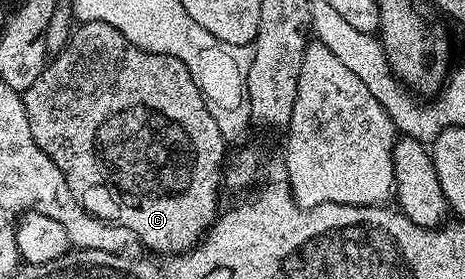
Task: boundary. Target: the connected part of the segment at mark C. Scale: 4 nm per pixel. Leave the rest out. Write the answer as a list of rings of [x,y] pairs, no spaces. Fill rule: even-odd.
[[[89,20],[78,25],[79,29],[70,33],[67,45],[48,63],[42,74],[29,86],[27,92],[22,93],[23,105],[29,118],[29,130],[33,134],[33,142],[53,158],[57,170],[65,174],[65,182],[69,182],[69,190],[73,190],[73,198],[85,206],[89,214],[110,224],[125,226],[125,230],[133,230],[140,245],[155,254],[178,254],[194,248],[207,234],[207,229],[215,223],[220,215],[219,184],[221,188],[221,173],[224,171],[225,155],[223,151],[229,148],[221,130],[217,130],[217,122],[213,122],[213,114],[209,114],[209,104],[201,94],[193,74],[189,74],[189,66],[181,62],[181,58],[173,58],[169,54],[160,52],[146,52],[138,48],[121,30],[109,26],[105,22]]]

